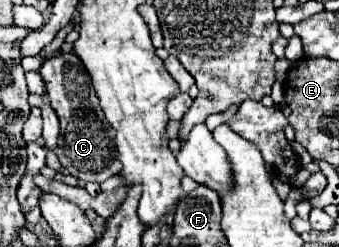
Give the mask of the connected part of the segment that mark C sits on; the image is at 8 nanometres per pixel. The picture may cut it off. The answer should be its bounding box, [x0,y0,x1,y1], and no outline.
[39,53,119,183]

